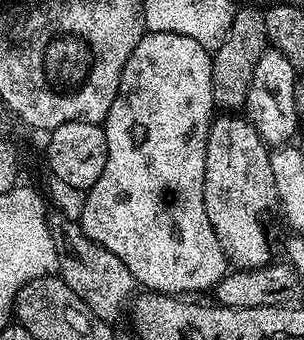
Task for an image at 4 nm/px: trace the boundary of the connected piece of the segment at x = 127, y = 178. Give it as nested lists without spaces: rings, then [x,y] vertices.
[[[147,31],[141,37],[141,41],[137,41],[133,53],[129,53],[129,61],[125,61],[125,69],[119,78],[117,97],[101,124],[107,142],[105,169],[101,169],[101,177],[97,177],[95,184],[86,192],[83,212],[77,220],[79,226],[93,242],[101,244],[109,253],[115,253],[117,257],[121,257],[121,261],[125,261],[125,265],[131,267],[131,271],[135,274],[135,282],[140,288],[160,293],[170,292],[176,297],[187,293],[183,291],[210,292],[225,274],[225,256],[217,241],[217,233],[213,233],[213,225],[209,225],[209,213],[205,213],[205,201],[203,200],[207,134],[211,128],[213,112],[216,110],[213,81],[211,80],[211,56],[212,52],[208,48],[197,45],[193,37],[181,37],[181,33]]]

